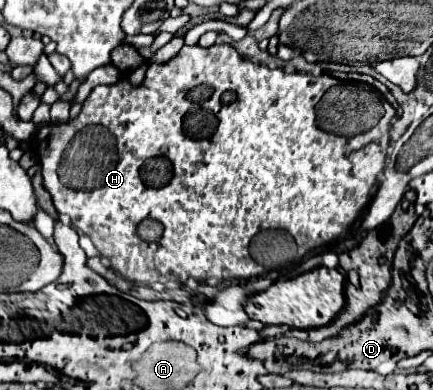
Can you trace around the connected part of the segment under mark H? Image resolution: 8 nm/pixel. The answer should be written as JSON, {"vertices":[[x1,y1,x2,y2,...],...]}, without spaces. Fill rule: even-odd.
{"vertices":[[213,44,209,48,183,46,181,52,169,62,165,64,151,62,145,72,145,80,139,86,133,86,127,76,121,76,119,82,111,86,95,86,91,94,87,96,87,100,83,102,83,108,77,114,77,118,71,118,69,122,63,122,63,124,47,126,47,146,43,154,39,156,43,188,51,194,51,200,57,212,63,216,69,216,73,228,89,236,95,248,99,250,99,254,109,260,111,268,131,282,164,285,168,280,185,283,187,278,203,280,207,276,213,276,217,280,257,278,261,276,261,266,251,258,249,242,261,228,287,230,295,238,299,256,305,256,309,250,329,246,331,242,335,242,349,230,349,226,367,208,371,200,371,188,375,186,379,174,385,168,385,156,389,146,387,128,389,128,389,118,393,116,395,116,395,110,375,90,367,88,365,84,351,84,351,82,341,84,337,78,329,74,321,74,315,78,311,74,299,74,299,72,287,74,279,68,271,70,263,64,253,64,249,60,243,60,237,54,237,50,229,44],[165,158,171,162,171,172,165,172],[143,218,155,218,163,224,165,230,159,242,147,244,145,240,137,236,137,224]]}

